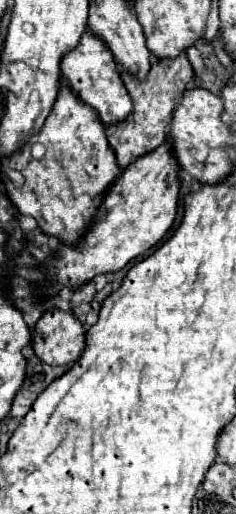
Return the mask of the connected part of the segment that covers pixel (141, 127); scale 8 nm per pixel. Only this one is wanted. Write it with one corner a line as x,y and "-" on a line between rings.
182,52
174,60
154,60
146,82
138,82
130,74
124,74
124,72
120,72
120,74
132,96
134,110
124,122
108,126
106,136
108,136
110,148
116,154
118,166
126,168
130,162
134,162
142,154
158,148
166,140
166,126
170,124
172,112
178,106
178,100
182,100
182,94
188,90
188,84
192,82
194,72
192,72
190,62
186,60
186,52

